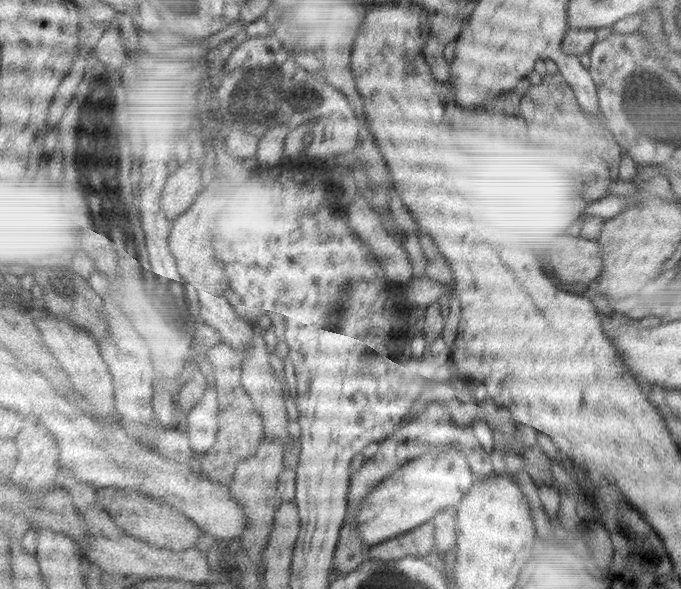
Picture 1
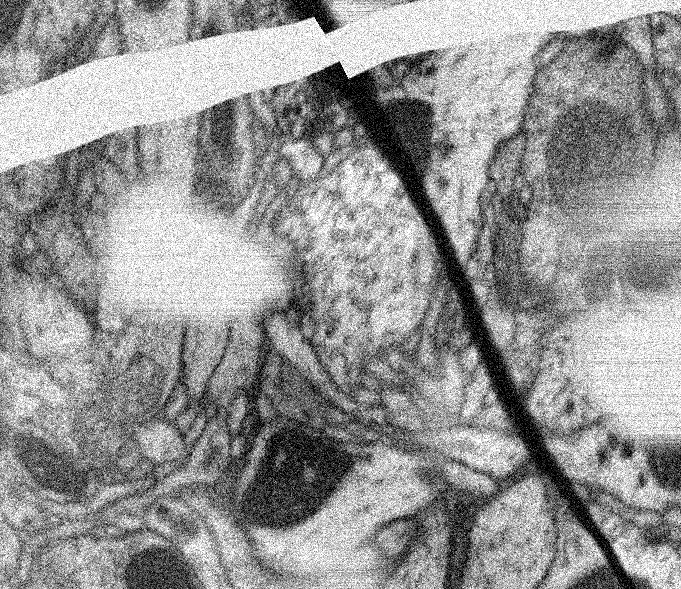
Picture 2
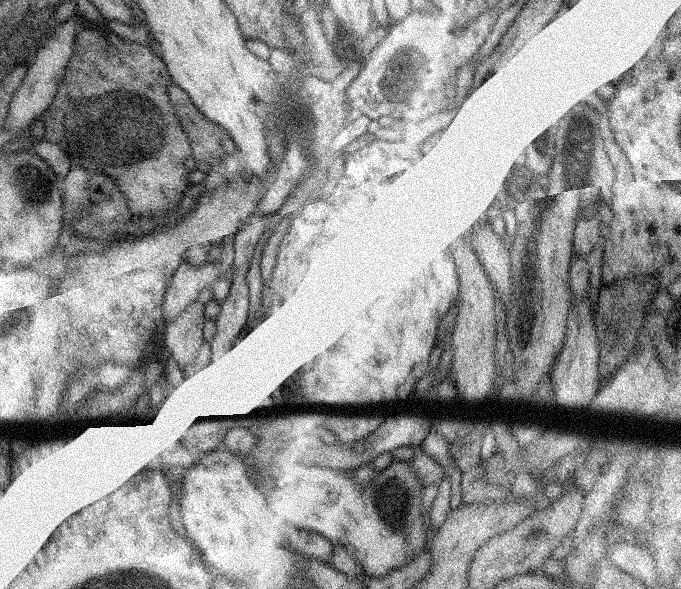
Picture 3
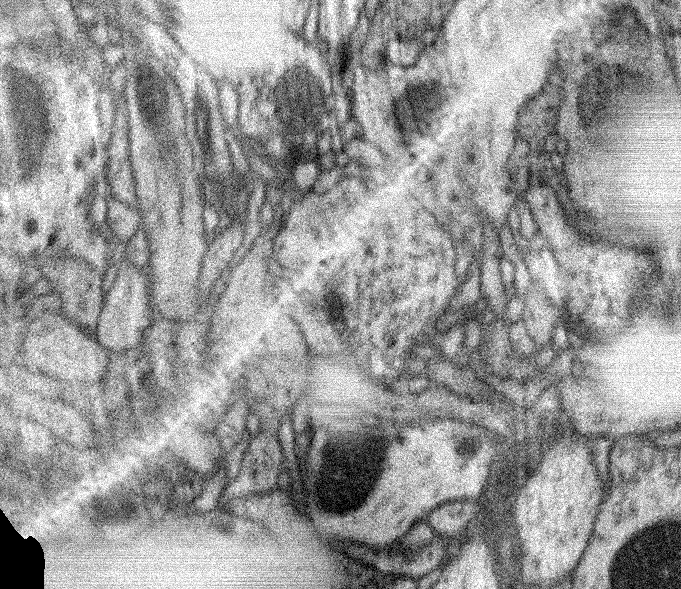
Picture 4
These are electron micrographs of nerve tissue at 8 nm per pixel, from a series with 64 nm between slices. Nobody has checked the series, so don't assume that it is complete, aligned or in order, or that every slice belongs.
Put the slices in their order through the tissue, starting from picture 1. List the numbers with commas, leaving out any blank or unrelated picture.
1, 3, 4, 2

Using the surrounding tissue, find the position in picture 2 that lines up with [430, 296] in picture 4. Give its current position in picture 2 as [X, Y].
[398, 327]

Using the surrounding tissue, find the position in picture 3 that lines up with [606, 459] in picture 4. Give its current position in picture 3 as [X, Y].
[176, 485]

